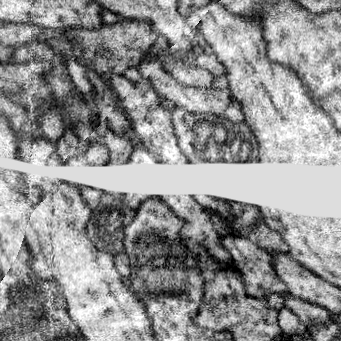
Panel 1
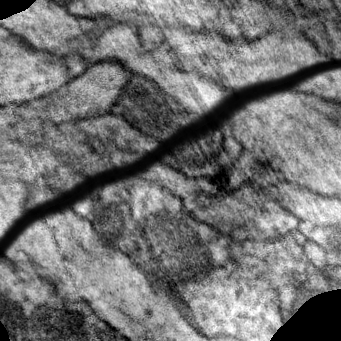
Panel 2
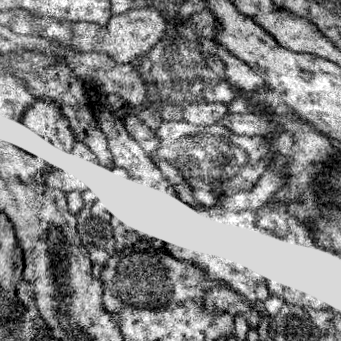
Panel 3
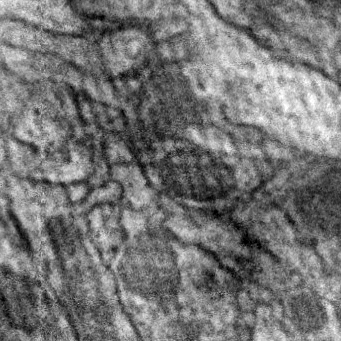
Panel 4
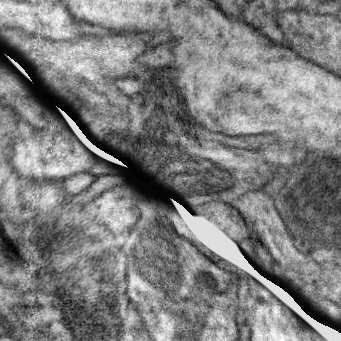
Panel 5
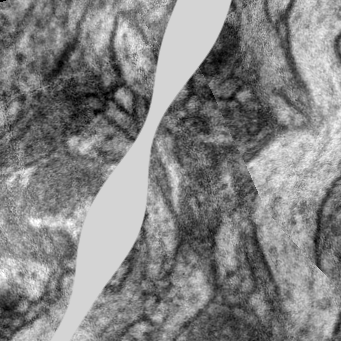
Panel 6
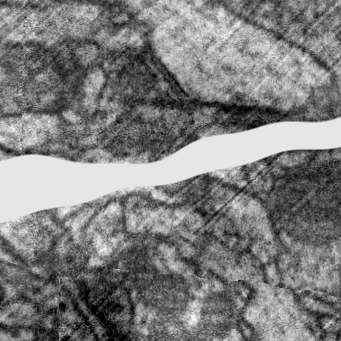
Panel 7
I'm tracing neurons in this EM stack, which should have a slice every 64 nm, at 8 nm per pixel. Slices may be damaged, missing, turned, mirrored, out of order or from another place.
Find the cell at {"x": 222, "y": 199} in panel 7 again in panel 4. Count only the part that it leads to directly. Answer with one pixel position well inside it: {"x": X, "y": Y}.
{"x": 276, "y": 233}

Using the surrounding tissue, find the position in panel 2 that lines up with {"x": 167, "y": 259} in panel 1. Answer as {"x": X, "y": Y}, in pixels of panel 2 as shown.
{"x": 181, "y": 240}

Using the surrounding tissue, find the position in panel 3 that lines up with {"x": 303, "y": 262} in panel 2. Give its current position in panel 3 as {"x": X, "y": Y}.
{"x": 258, "y": 333}

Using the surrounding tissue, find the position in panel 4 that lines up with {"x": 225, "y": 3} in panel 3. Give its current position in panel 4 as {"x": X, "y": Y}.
{"x": 218, "y": 20}

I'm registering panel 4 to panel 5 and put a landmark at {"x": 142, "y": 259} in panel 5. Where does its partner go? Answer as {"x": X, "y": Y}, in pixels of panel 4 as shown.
{"x": 131, "y": 276}

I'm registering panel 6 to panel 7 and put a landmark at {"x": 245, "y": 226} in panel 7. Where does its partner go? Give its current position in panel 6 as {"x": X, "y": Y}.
{"x": 182, "y": 291}

